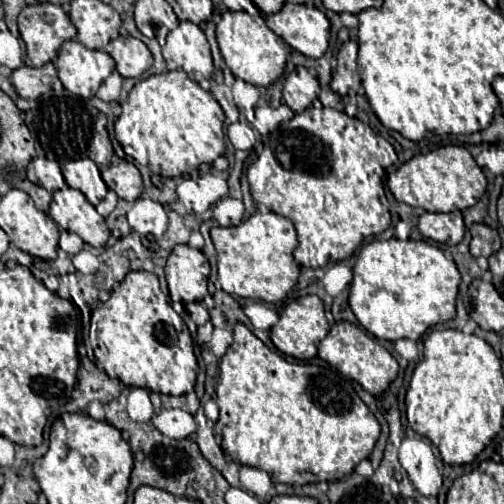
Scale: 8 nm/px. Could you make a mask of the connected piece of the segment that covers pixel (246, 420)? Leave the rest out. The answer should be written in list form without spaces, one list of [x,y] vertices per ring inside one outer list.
[[[238,322],[234,326],[234,342],[228,348],[228,352],[222,356],[220,360],[220,380],[216,386],[216,402],[220,408],[220,418],[218,418],[218,428],[222,428],[222,448],[224,452],[238,464],[246,464],[246,466],[254,466],[260,468],[270,476],[274,484],[284,482],[284,484],[316,484],[316,482],[324,482],[324,480],[340,480],[346,478],[348,474],[352,474],[352,470],[356,468],[356,464],[364,458],[370,456],[378,436],[380,436],[380,424],[374,418],[374,414],[368,410],[368,406],[362,402],[362,398],[356,394],[352,380],[344,378],[338,370],[334,368],[322,368],[322,366],[312,366],[312,364],[298,364],[298,362],[288,362],[284,360],[284,356],[280,356],[278,352],[272,352],[260,338],[256,338],[252,334],[250,328],[246,328],[242,322]]]

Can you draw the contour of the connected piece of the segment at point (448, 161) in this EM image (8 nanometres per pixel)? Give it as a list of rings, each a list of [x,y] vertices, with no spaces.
[[[440,146],[402,164],[394,174],[389,175],[387,186],[398,202],[422,206],[428,212],[452,212],[456,208],[470,208],[478,202],[486,190],[486,176],[466,148]]]

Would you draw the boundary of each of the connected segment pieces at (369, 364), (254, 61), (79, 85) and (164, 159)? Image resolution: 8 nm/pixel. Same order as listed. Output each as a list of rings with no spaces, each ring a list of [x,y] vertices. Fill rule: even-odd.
[[[346,320],[334,322],[330,326],[328,336],[318,344],[318,356],[322,360],[326,360],[330,366],[338,368],[342,374],[346,374],[352,380],[356,380],[358,384],[362,384],[362,388],[368,390],[370,394],[380,394],[382,390],[386,390],[388,384],[398,374],[398,362],[394,360],[394,356],[366,330],[362,330],[360,326],[346,322]]]
[[[226,10],[222,14],[222,20],[216,25],[216,40],[222,58],[226,66],[232,70],[232,74],[248,84],[264,86],[264,88],[282,76],[286,58],[290,54],[290,46],[266,26],[262,16],[252,18],[250,14],[244,12]]]
[[[76,40],[62,44],[56,58],[58,78],[76,96],[92,98],[114,70],[114,60],[104,50],[88,50]]]
[[[184,70],[164,72],[140,80],[122,102],[122,114],[114,122],[116,140],[127,156],[148,166],[153,174],[182,176],[200,164],[212,164],[224,154],[224,112],[214,96],[192,82]]]

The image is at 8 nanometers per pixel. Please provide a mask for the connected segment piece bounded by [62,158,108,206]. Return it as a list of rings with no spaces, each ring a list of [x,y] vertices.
[[[82,158],[82,160],[70,160],[62,166],[62,174],[64,174],[64,180],[68,182],[68,186],[80,190],[86,200],[90,204],[98,204],[108,188],[100,176],[100,170],[98,166],[90,160],[90,158]]]

